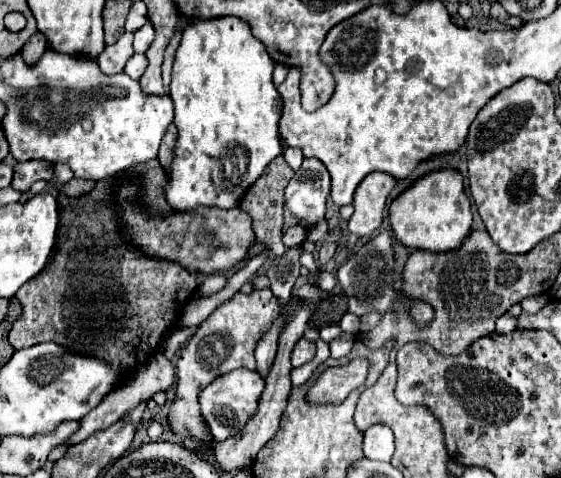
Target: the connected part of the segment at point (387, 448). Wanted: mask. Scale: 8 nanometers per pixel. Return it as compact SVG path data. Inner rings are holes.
M384 424L370 426L364 432L364 442L362 442L364 456L370 460L380 460L380 462L390 462L394 454L394 434L388 430Z

